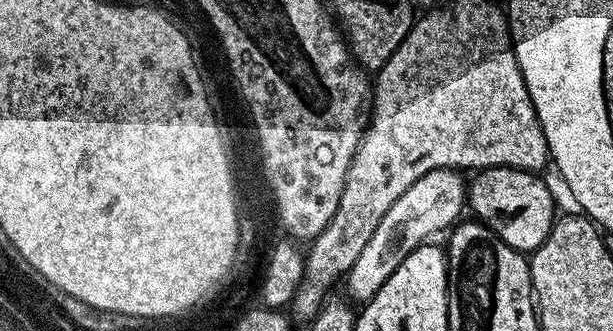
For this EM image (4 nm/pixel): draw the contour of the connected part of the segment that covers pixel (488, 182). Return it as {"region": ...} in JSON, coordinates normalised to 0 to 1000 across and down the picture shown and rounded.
{"region":[[[812,498],[781,514],[760,571],[760,619],[772,631],[785,671],[804,692],[832,746],[856,770],[866,767],[891,722],[910,653],[900,583],[873,520],[858,511],[827,511]]]}

